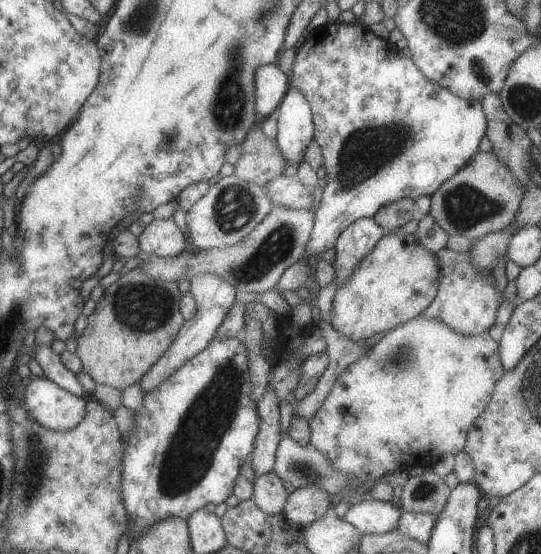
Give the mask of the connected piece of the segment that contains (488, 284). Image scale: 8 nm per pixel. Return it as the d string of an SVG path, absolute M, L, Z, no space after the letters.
M444 247L435 254L441 269L439 290L434 301L422 315L428 319L441 321L456 333L465 336L477 336L488 332L496 321L502 320L497 311L503 300L496 292L493 274L486 276L480 274L479 268L475 267L466 252L458 253Z

